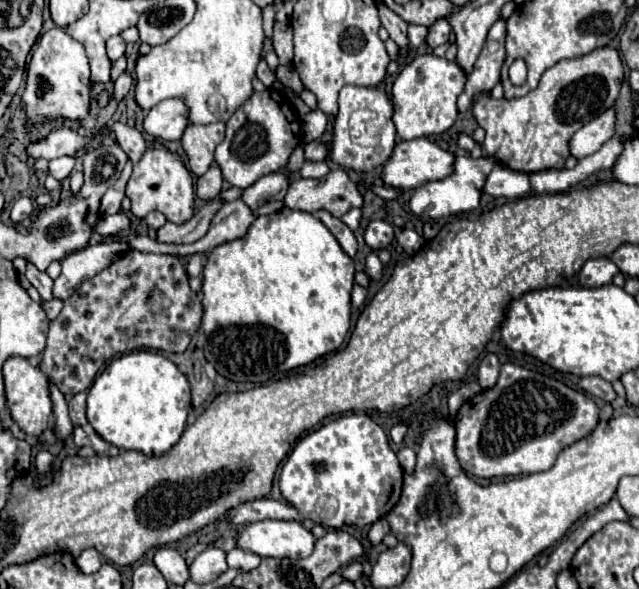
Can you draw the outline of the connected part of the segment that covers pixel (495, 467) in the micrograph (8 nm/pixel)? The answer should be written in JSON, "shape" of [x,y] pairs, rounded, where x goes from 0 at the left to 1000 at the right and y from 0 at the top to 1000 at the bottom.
{"shape":[[[789,616],[770,660],[732,677],[714,705],[714,776],[745,810],[858,800],[883,759],[920,742],[936,722],[936,688],[873,643]]]}

